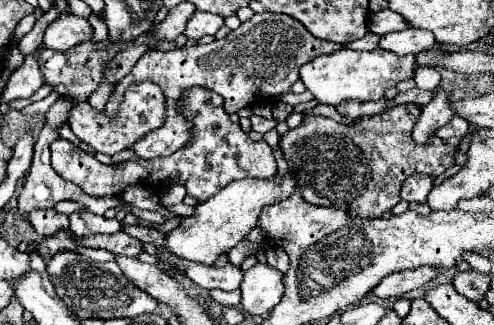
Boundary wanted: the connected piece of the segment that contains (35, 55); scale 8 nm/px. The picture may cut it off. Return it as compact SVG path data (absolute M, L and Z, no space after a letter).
M39 45L33 53L25 55L23 65L17 71L13 71L11 79L7 81L5 91L1 95L3 103L11 103L17 99L29 99L45 83L43 73L41 73L39 63L37 63L41 49L43 49L43 45Z

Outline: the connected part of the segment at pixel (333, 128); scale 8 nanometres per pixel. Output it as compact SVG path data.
M407 103L401 107L393 107L381 115L367 117L363 121L355 121L355 125L341 125L327 117L305 117L303 125L297 129L289 129L281 135L281 149L289 163L289 167L297 173L299 193L307 203L343 209L347 213L359 215L363 219L381 217L381 213L393 209L401 201L401 185L413 173L425 173L431 177L443 175L453 163L457 148L449 146L439 137L433 139L433 145L417 147L411 139L411 129L417 123L421 109L415 103Z

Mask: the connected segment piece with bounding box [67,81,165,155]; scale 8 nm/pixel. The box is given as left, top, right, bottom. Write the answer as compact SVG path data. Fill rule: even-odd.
M137 81L127 87L117 117L109 117L107 113L95 111L87 101L77 103L69 113L69 127L79 137L79 141L91 145L99 153L115 155L119 151L129 149L133 143L143 139L147 133L159 129L165 123L165 95L159 85L151 81Z

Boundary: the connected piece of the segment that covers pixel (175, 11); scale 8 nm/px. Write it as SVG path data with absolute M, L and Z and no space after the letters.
M189 1L179 3L173 9L169 9L167 19L157 27L157 37L165 39L165 41L173 41L177 35L183 33L185 21L193 15L193 11L195 11L195 5Z

